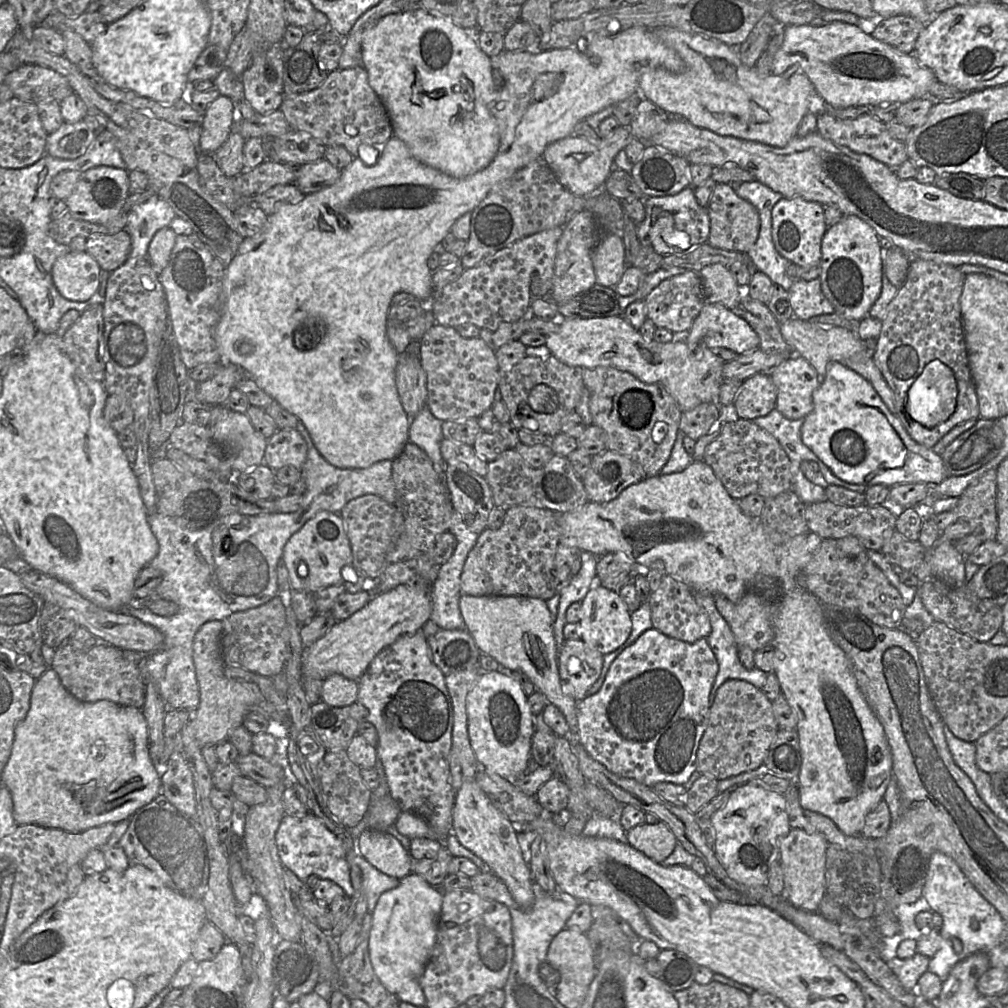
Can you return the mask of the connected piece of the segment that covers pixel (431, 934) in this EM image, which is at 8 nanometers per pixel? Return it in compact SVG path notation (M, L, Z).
M410 873L400 879L395 888L381 894L372 914L368 948L373 970L388 993L416 1006L426 1004L420 978L433 950L442 903L443 892L439 887L433 887L423 877Z

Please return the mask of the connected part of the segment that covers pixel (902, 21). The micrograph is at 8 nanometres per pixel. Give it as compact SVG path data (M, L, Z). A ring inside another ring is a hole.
M896 15L873 21L871 35L902 53L914 55L915 44L925 25L907 15Z

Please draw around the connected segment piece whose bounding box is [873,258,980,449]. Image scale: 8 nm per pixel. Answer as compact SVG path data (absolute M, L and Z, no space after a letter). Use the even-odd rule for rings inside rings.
M915 258L910 264L904 284L888 306L873 353L876 366L893 391L894 415L909 436L928 449L933 449L955 426L969 419L980 418L961 316L960 298L965 277L958 267ZM933 360L940 360L953 371L958 395L956 409L951 417L933 428L928 428L910 417L907 405L911 386L921 375L924 367Z

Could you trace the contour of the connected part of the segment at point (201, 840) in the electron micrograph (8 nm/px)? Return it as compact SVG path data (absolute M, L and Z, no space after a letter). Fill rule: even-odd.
M162 792L129 818L128 828L118 845L123 848L130 866L144 865L176 893L186 898L203 900L210 874L203 828L197 816L189 816L177 809Z

